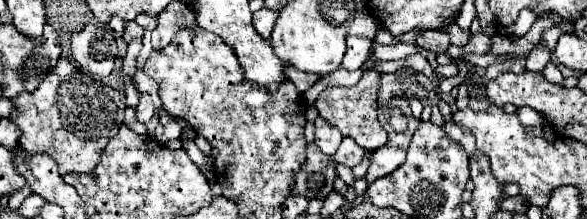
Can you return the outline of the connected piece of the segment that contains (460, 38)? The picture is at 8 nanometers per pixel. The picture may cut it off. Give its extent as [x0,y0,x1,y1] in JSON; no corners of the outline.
[444,24,470,46]

